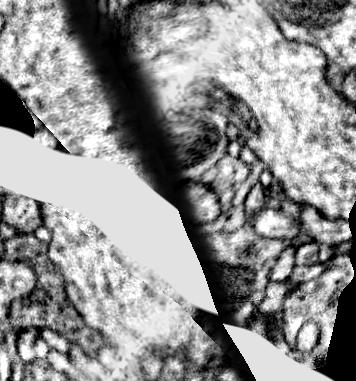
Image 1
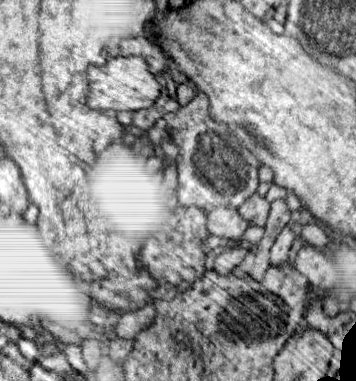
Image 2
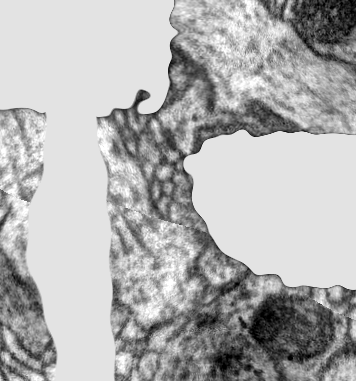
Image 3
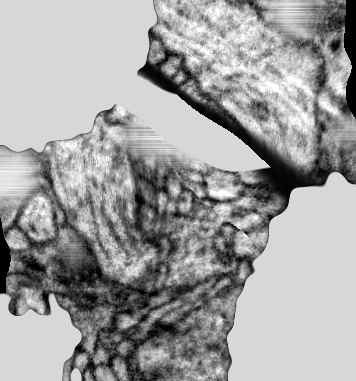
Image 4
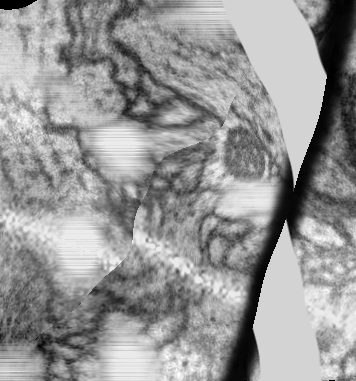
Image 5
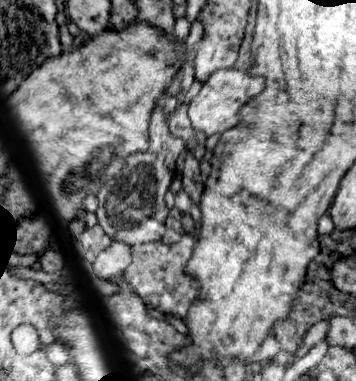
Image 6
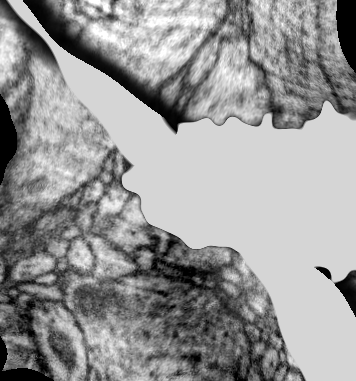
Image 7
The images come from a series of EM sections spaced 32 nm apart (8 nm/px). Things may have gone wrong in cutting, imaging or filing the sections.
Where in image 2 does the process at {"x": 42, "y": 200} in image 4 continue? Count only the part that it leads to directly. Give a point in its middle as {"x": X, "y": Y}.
{"x": 8, "y": 197}

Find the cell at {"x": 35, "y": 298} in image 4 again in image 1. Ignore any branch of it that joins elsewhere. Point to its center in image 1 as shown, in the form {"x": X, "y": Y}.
{"x": 31, "y": 346}

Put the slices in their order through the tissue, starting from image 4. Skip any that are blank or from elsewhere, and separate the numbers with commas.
4, 7, 5, 2, 3, 6, 1

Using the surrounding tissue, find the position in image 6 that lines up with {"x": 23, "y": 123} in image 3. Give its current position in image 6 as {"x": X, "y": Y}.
{"x": 295, "y": 146}

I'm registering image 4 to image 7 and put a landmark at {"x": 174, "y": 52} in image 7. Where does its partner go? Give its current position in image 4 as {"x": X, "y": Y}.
{"x": 181, "y": 36}

